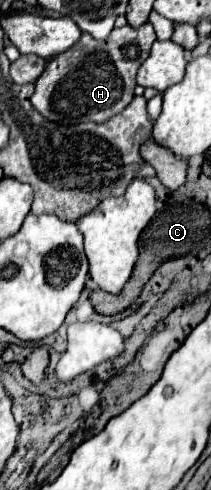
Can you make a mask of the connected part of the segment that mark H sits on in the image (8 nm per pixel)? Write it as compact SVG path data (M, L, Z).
M150 22L140 28L124 26L114 28L106 40L94 40L90 34L82 34L74 48L68 48L62 56L48 62L44 74L36 80L36 92L32 94L32 106L50 122L56 124L102 124L122 112L134 98L136 72L146 60L156 34Z

